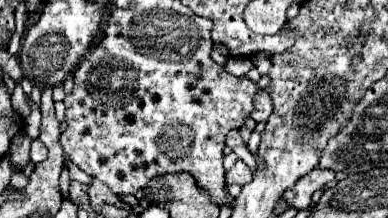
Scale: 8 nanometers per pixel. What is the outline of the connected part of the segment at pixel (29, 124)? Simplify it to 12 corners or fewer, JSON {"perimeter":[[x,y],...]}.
{"perimeter":[[29,95],[31,114],[24,119],[23,132],[31,139],[40,134],[42,114]]}

